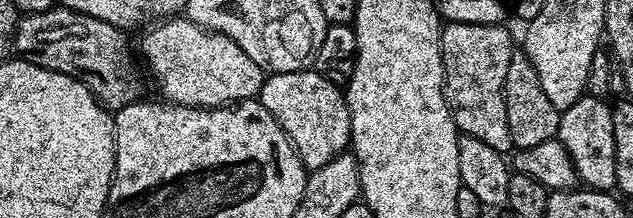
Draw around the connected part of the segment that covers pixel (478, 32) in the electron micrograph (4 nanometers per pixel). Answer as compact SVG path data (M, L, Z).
M445 23L440 33L440 57L444 63L444 96L457 129L465 136L478 138L478 142L486 142L486 146L508 154L514 145L506 122L504 83L514 45L504 27L503 23Z

